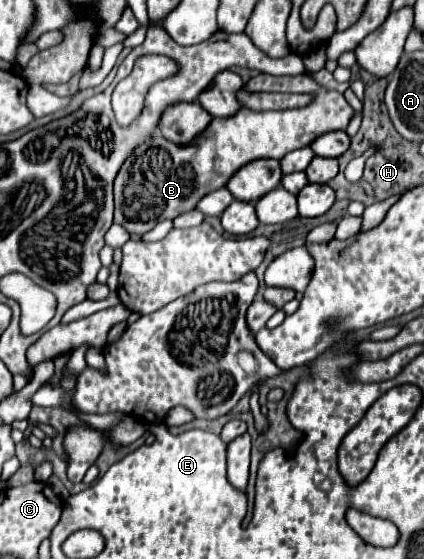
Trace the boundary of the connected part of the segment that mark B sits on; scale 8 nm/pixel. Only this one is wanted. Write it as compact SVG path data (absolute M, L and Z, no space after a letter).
M259 74L251 80L251 90L311 92L315 94L315 100L301 110L251 112L241 108L231 118L213 118L207 130L185 146L173 144L157 132L125 160L115 178L115 224L121 224L129 234L145 234L155 228L157 222L173 220L175 216L193 210L207 192L227 186L231 176L245 164L261 158L281 160L287 152L309 146L325 132L345 130L355 114L343 94L321 88L305 74L287 78Z

